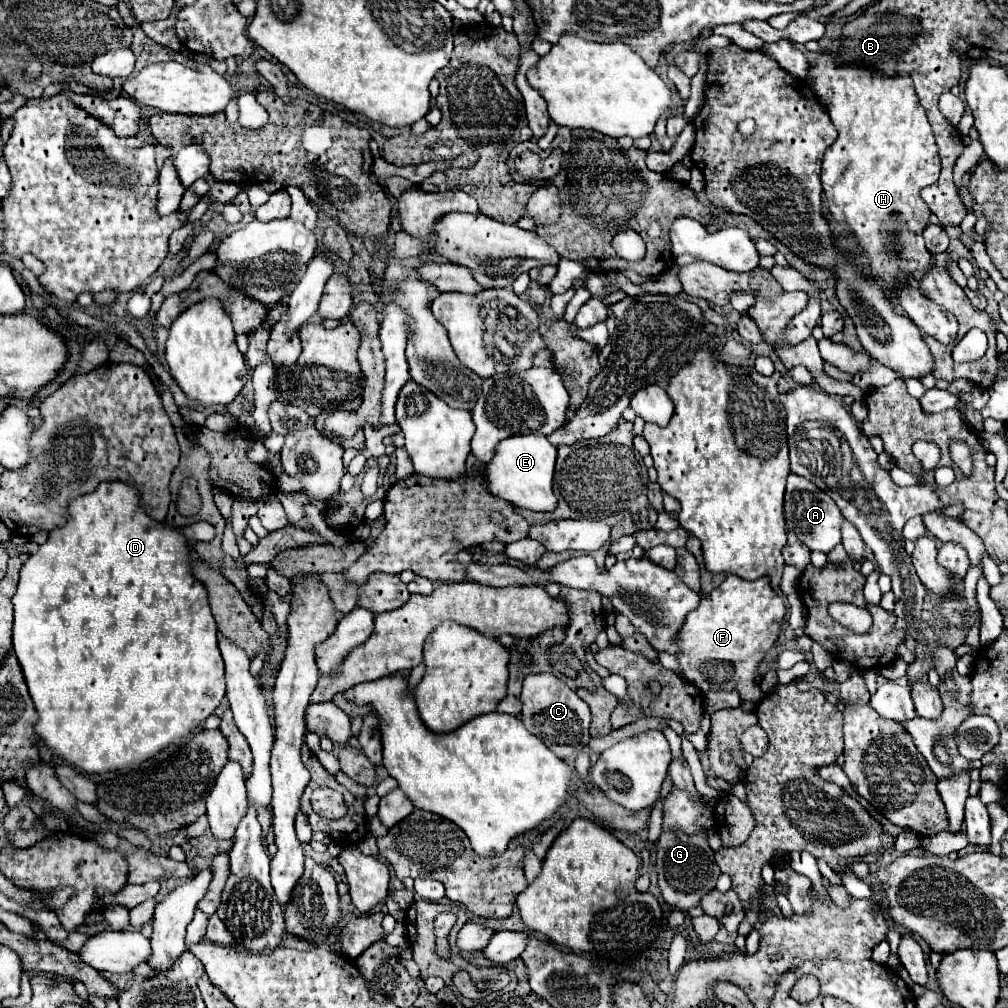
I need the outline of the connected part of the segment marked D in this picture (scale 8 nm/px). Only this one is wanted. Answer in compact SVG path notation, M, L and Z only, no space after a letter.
M103 482L97 492L75 498L67 512L67 524L49 532L49 540L39 546L35 554L21 566L19 586L13 596L15 620L13 620L13 650L21 664L31 700L39 714L35 722L35 734L39 740L55 752L67 766L75 768L85 776L105 774L129 764L141 764L149 758L155 758L161 750L171 744L179 744L187 738L201 720L207 720L225 696L225 678L223 678L223 660L217 648L217 624L213 620L207 590L191 574L187 558L187 540L169 526L161 526L151 520L139 506L139 496L135 488L129 488L121 482Z

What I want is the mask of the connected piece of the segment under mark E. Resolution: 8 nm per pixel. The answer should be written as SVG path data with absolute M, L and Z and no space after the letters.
M541 434L511 436L497 446L497 454L487 464L489 490L495 496L509 500L511 504L535 512L553 512L557 498L553 494L553 470L555 470L557 448Z

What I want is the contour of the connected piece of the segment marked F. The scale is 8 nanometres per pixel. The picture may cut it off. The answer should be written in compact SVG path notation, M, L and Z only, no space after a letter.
M729 574L719 588L701 596L699 608L689 612L685 624L677 630L673 642L679 646L675 654L679 674L703 694L709 690L735 690L743 700L761 700L763 694L753 684L755 670L777 640L783 616L783 598L769 586L769 578L745 582Z

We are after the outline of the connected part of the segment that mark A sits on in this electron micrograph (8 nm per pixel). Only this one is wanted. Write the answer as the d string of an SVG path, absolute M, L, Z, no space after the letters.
M789 474L787 478L787 490L785 490L785 524L787 530L793 532L803 546L807 546L811 552L819 550L823 554L829 554L839 542L841 542L841 524L845 522L841 510L837 504L815 484L809 480Z

